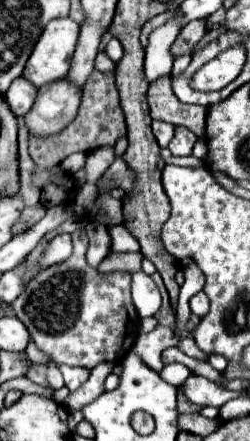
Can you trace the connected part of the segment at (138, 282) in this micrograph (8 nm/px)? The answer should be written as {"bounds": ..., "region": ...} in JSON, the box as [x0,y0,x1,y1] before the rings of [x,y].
{"bounds":[132,273,160,317],"region":[[[132,273],[132,301],[140,317],[150,317],[160,309],[160,291],[146,273]]]}

